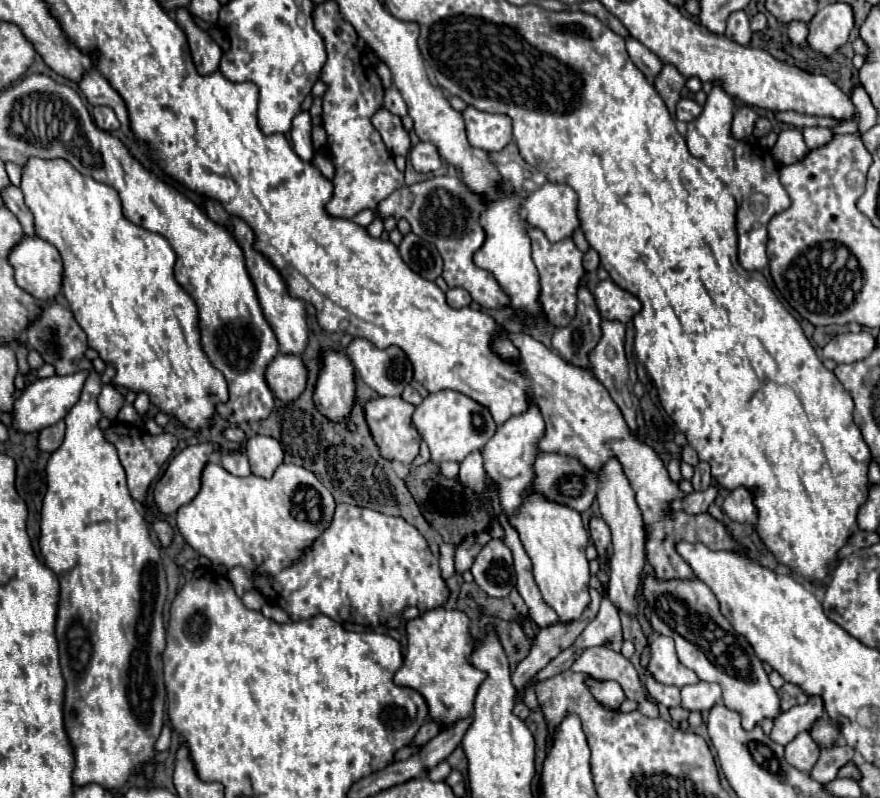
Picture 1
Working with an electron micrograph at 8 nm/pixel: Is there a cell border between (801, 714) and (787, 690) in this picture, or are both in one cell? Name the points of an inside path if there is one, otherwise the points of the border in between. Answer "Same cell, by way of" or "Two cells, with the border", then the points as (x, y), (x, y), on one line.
Two cells, with the border (781, 712), (788, 711), (794, 705), (806, 703), (809, 696)

